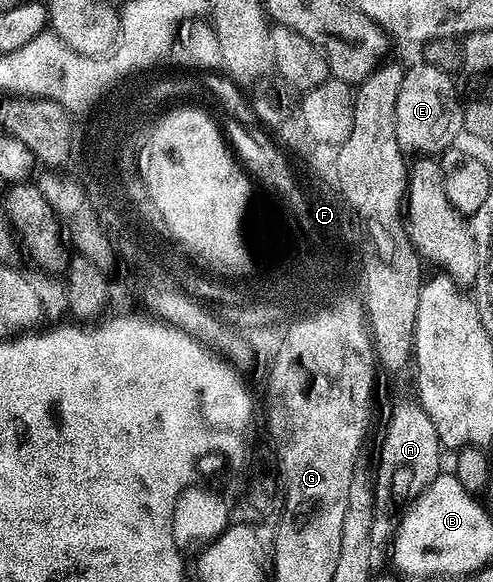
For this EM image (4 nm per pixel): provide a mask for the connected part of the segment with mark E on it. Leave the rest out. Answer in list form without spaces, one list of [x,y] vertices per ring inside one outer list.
[[[419,64],[411,70],[409,67],[403,73],[394,104],[394,136],[403,151],[414,156],[441,155],[455,145],[454,137],[463,130],[462,104],[455,79],[435,66]]]

